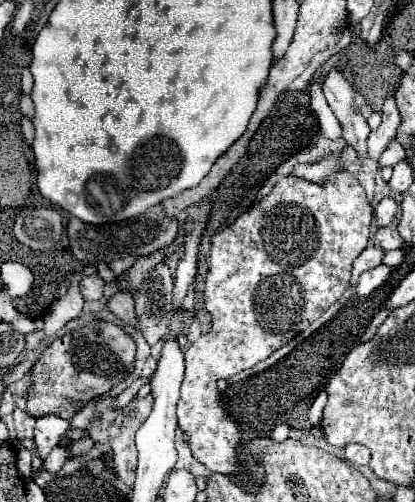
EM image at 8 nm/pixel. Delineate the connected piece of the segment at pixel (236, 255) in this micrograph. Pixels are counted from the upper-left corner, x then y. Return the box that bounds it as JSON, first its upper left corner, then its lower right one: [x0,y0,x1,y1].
[176,170,372,476]

